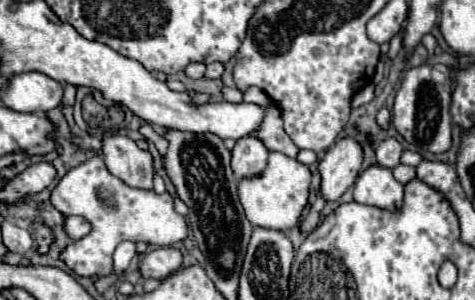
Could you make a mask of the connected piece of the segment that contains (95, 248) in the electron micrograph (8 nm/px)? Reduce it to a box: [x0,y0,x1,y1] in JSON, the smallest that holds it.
[51,155,187,277]

